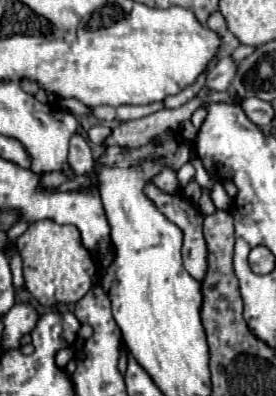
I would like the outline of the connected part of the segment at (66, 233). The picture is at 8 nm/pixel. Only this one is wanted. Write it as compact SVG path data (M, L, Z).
M35 221L17 239L17 249L23 259L23 277L29 293L43 305L77 303L97 279L93 257L81 243L81 233L75 225L57 225L55 221Z

